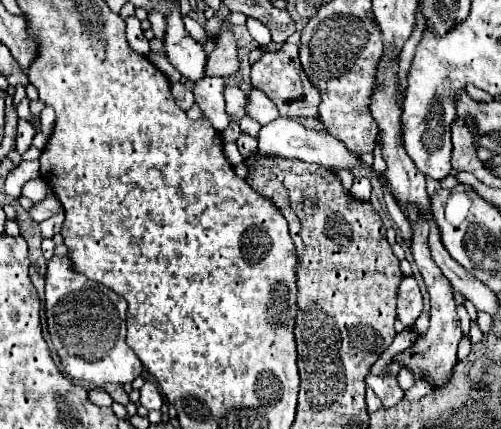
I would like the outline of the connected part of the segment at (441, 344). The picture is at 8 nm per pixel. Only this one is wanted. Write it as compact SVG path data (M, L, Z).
M418 222L416 226L412 226L414 230L414 238L412 238L412 254L416 260L416 266L426 282L426 288L430 292L430 300L432 300L432 308L430 308L430 328L426 334L418 336L414 340L414 344L410 348L406 348L404 352L400 352L388 366L384 376L398 376L400 368L408 368L416 378L414 380L426 380L432 386L446 386L452 378L454 372L454 364L458 362L456 356L456 348L458 342L462 338L462 330L460 330L460 320L456 314L456 300L452 296L452 284L444 278L444 274L440 272L440 268L436 268L434 260L430 258L430 250L428 250L428 224L426 222Z

